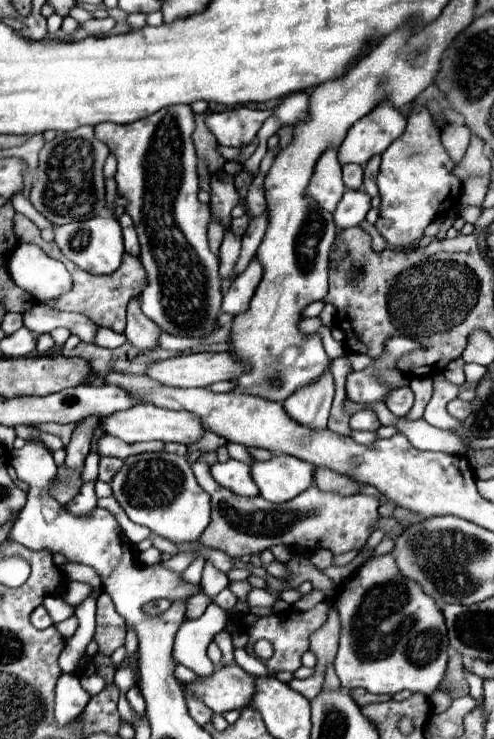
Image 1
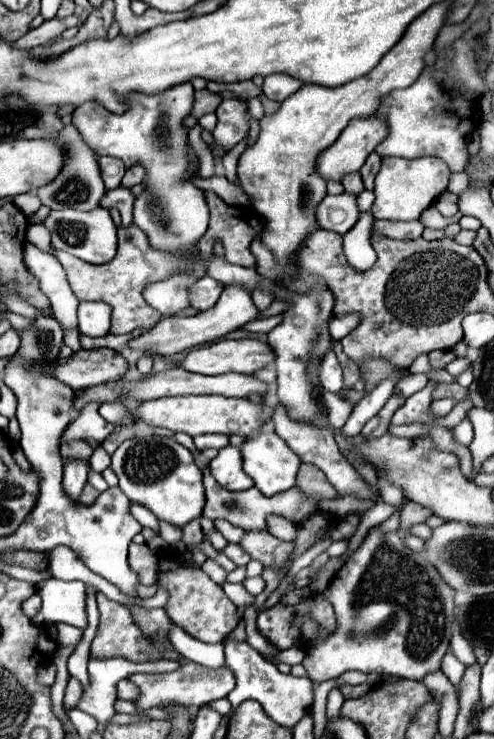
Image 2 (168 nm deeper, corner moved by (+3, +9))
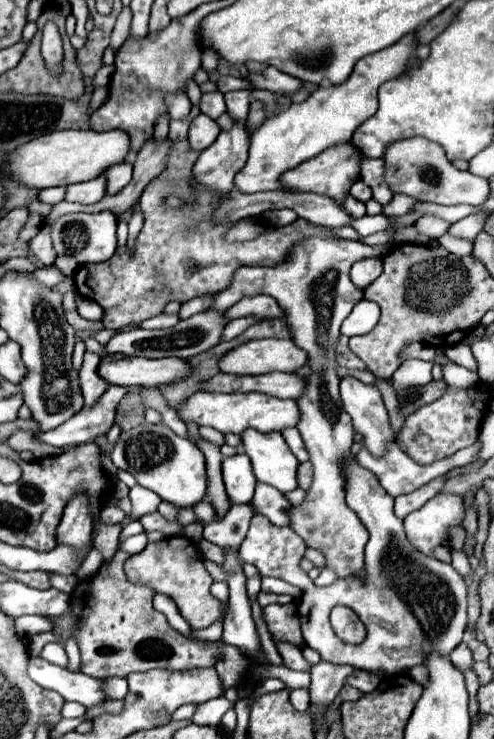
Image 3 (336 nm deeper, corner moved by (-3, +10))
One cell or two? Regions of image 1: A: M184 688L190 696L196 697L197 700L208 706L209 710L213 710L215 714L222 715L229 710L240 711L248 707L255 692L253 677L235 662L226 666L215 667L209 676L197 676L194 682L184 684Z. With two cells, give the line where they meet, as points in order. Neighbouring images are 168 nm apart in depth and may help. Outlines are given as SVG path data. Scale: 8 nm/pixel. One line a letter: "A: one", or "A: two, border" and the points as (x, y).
A: one

